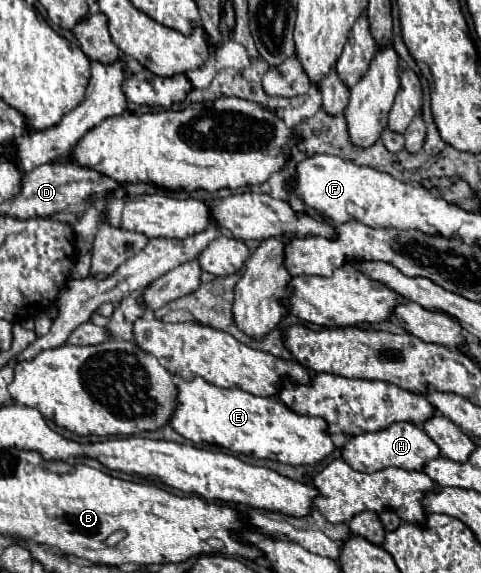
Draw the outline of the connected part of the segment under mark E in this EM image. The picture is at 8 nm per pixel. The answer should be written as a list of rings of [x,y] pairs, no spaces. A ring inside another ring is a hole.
[[[203,377],[177,385],[177,405],[169,425],[193,443],[219,445],[253,459],[273,459],[289,465],[317,465],[333,451],[323,419],[297,415],[277,397],[257,397],[237,387],[221,389]]]

